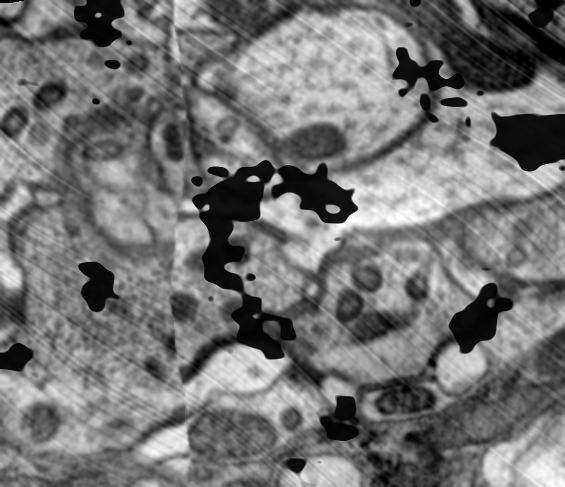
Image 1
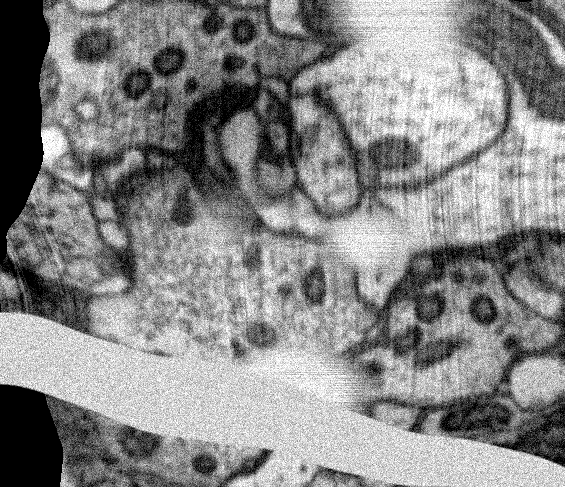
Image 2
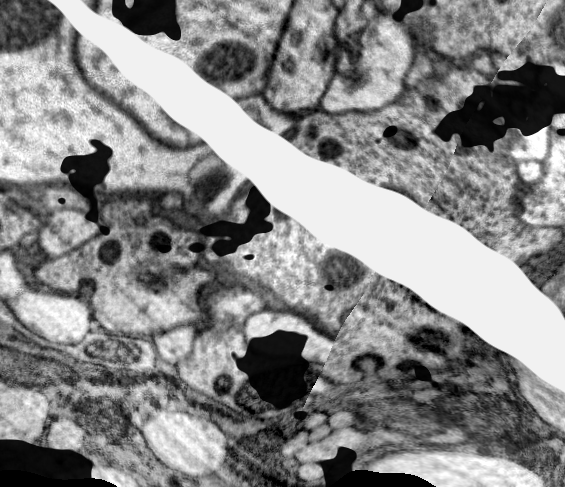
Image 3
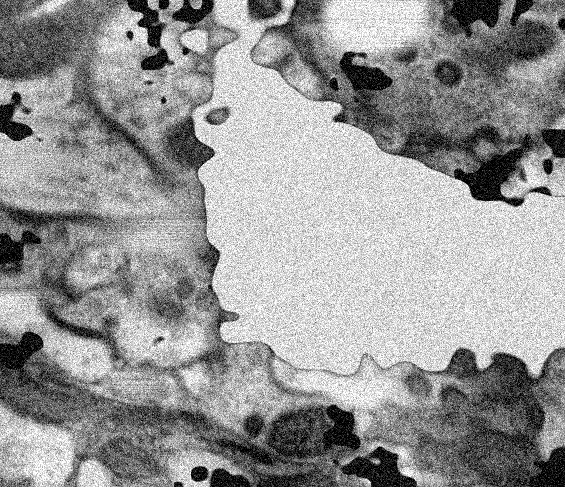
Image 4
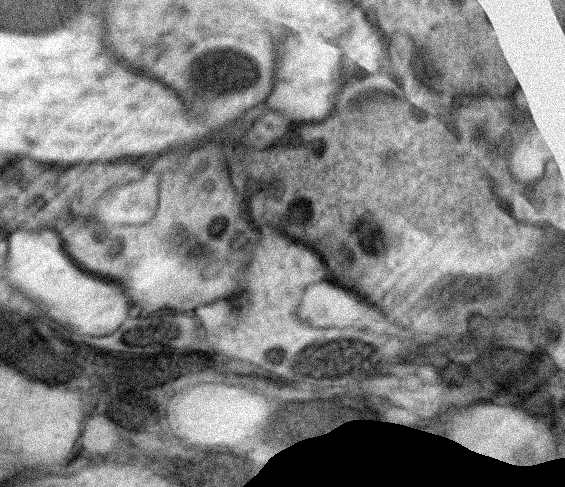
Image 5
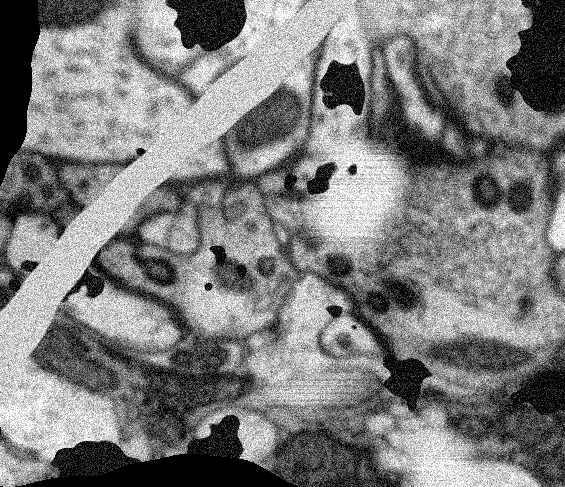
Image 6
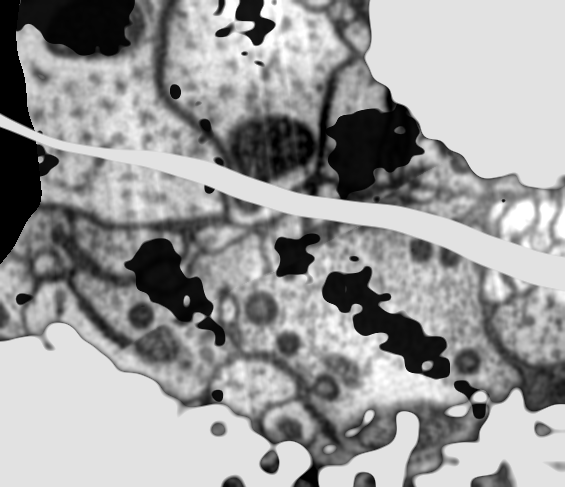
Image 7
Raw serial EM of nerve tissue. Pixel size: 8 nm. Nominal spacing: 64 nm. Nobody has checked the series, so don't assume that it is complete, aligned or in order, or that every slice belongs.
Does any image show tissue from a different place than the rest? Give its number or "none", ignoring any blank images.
none

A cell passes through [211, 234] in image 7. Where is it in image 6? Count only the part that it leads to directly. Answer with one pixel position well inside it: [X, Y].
[209, 194]

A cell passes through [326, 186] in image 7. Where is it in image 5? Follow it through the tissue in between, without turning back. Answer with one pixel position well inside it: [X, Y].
[268, 129]

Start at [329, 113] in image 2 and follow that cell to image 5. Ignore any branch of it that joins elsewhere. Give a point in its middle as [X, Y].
[309, 76]

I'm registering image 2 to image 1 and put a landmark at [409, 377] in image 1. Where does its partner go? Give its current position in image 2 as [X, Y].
[479, 393]

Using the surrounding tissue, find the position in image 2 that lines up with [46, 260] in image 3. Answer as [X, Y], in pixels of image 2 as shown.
[552, 317]

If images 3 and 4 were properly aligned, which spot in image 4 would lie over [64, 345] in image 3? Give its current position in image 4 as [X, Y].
[91, 384]

